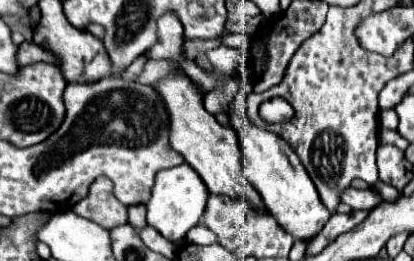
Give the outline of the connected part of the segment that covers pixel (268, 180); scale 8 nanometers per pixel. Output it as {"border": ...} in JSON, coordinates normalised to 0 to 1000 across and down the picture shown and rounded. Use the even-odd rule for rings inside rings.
{"border":[[[585,333],[575,341],[575,356],[565,364],[565,379],[551,410],[551,441],[560,456],[560,487],[570,494],[570,510],[580,525],[580,556],[585,556],[585,586],[589,586],[589,663],[594,663],[599,693],[614,709],[614,724],[628,739],[638,785],[662,824],[671,862],[691,893],[700,893],[710,916],[725,916],[725,923],[749,923],[754,908],[763,908],[792,854],[797,808],[778,778],[778,762],[763,732],[763,709],[744,678],[744,663],[729,640],[715,586],[671,517],[623,494],[609,479],[609,464],[599,464],[594,341],[585,341]]]}

